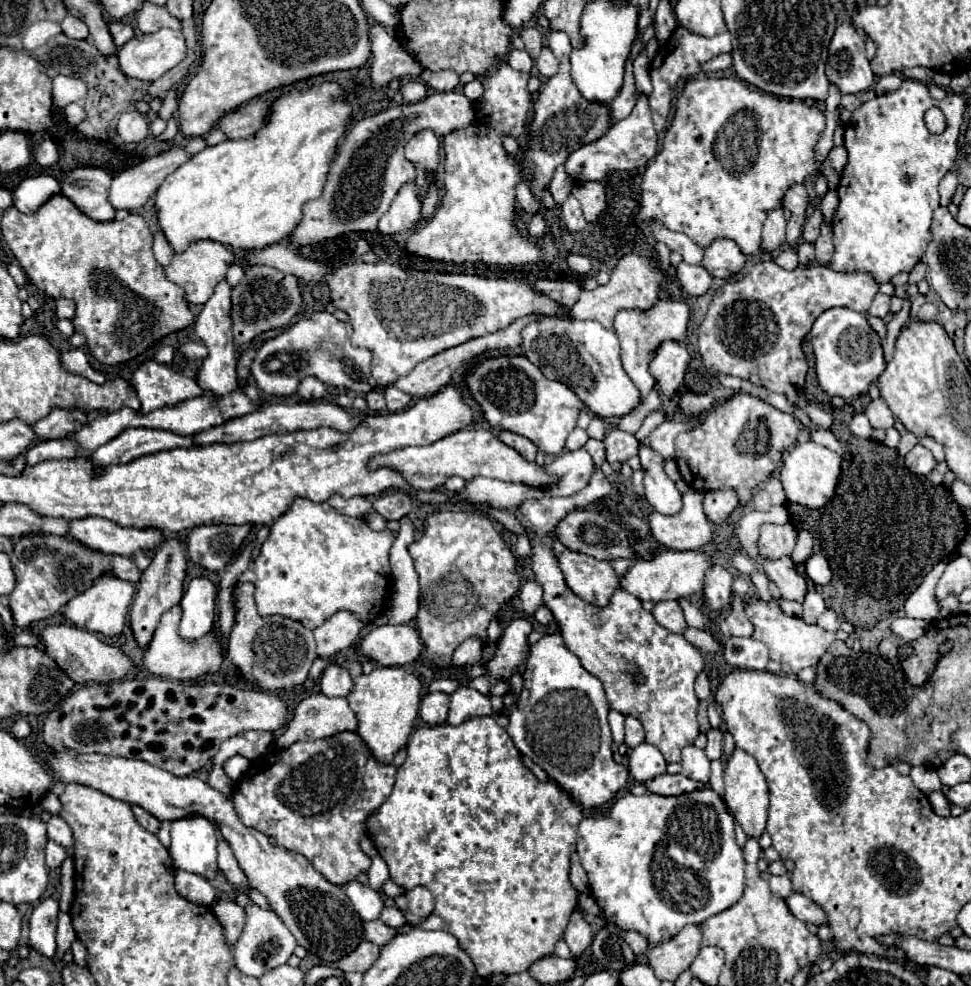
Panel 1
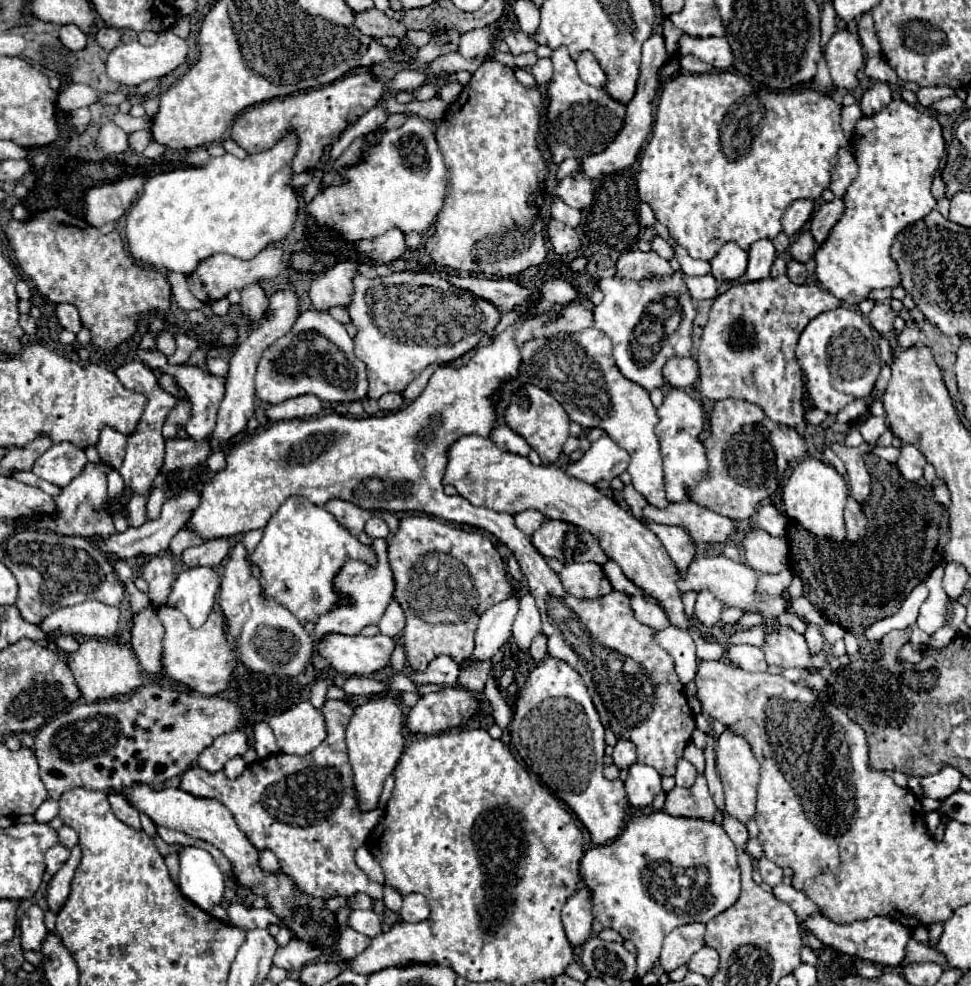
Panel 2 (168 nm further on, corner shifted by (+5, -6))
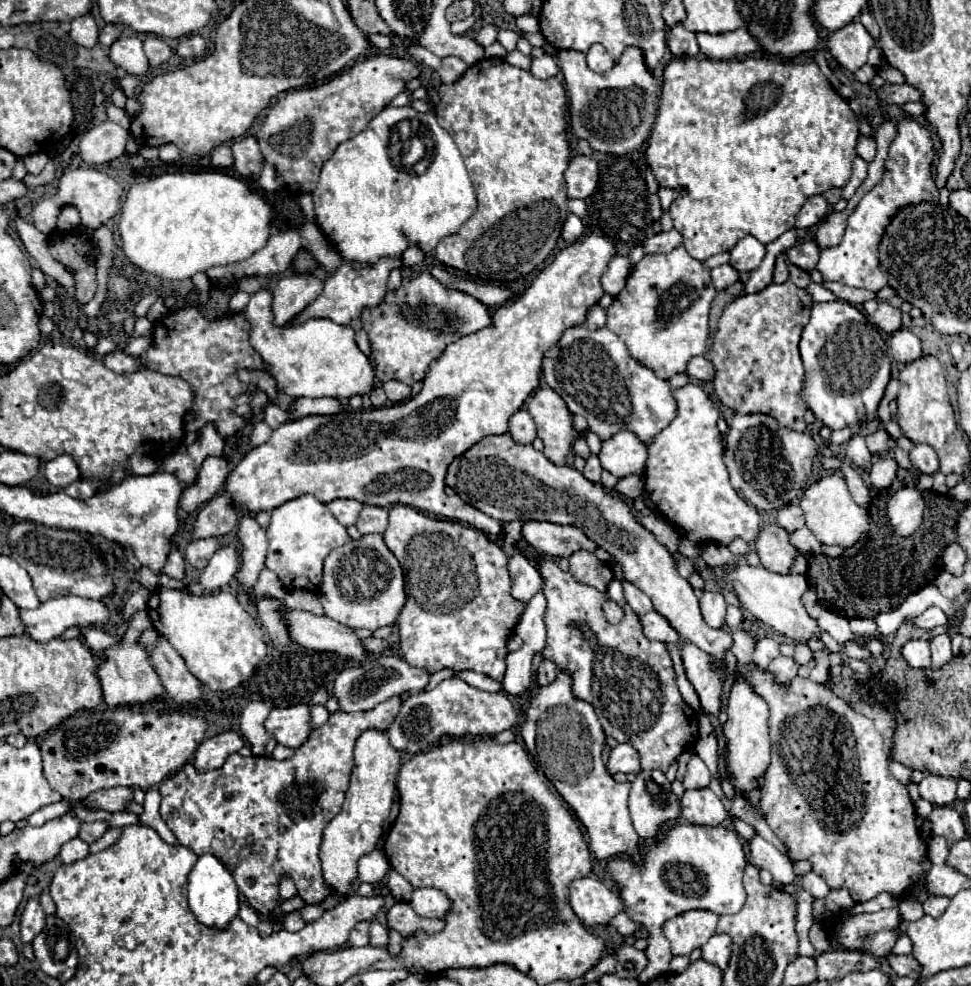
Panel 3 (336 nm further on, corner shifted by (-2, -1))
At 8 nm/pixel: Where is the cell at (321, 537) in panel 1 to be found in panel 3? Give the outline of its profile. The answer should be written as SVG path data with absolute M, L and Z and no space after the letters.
M303 495L271 511L267 539L269 551L265 567L275 571L287 589L319 591L323 575L323 559L331 553L331 549L345 545L351 537L347 529L333 517L333 513L327 509L325 503L317 501L313 495Z

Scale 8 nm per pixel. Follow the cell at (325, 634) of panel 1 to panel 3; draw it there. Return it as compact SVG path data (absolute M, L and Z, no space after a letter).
M363 535L361 539L351 539L347 545L341 545L327 555L325 567L323 567L323 581L319 585L319 599L325 609L325 615L347 627L353 627L353 629L363 627L363 629L375 631L379 627L393 625L405 605L403 569L395 559L395 555L387 549L381 535Z

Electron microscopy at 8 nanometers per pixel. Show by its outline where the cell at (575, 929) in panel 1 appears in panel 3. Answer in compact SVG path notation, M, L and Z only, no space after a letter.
M581 877L581 879L575 879L571 883L571 897L569 897L569 903L573 907L573 911L577 913L577 917L585 923L585 925L605 925L609 923L617 913L625 911L623 909L623 901L617 893L613 893L603 881L599 881L597 877Z

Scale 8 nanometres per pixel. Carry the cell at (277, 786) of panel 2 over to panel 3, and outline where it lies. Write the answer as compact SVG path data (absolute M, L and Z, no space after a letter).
M391 697L365 713L343 713L337 711L329 715L327 723L315 729L305 745L301 745L291 759L275 761L271 757L241 757L239 753L227 757L223 767L197 773L193 765L183 765L175 775L171 775L161 791L161 817L167 827L177 837L177 843L189 847L195 855L211 853L219 857L223 865L233 873L239 891L247 897L249 905L263 917L273 911L273 903L277 901L277 889L281 877L293 879L299 897L309 905L321 903L329 891L323 883L323 873L319 865L319 845L323 837L323 829L331 817L335 817L345 799L345 791L349 787L349 775L353 767L353 747L359 733L369 727L389 727L395 715L401 709L401 697Z

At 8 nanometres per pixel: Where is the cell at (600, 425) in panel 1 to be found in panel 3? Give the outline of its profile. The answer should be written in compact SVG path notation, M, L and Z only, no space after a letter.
M589 457L587 459L587 465L585 465L585 469L583 469L583 477L587 477L587 481L591 481L591 483L599 483L599 477L601 477L601 463L599 463L599 459L597 457Z

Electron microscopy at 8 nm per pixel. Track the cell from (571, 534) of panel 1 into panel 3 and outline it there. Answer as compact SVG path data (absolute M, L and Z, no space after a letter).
M527 521L523 523L521 535L539 555L569 557L579 549L595 551L597 547L581 529L571 525L555 525L549 521Z

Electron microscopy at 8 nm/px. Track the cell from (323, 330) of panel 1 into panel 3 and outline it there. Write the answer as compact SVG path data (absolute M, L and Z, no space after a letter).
M267 289L253 293L243 313L253 327L251 345L269 365L269 373L277 379L279 389L287 395L349 399L353 395L371 393L375 373L369 359L359 351L351 327L337 325L331 319L309 319L297 327L277 327L273 323L271 293Z

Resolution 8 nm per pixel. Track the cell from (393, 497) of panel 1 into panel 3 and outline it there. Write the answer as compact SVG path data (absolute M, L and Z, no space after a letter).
M365 505L355 523L359 533L383 533L387 527L387 509Z

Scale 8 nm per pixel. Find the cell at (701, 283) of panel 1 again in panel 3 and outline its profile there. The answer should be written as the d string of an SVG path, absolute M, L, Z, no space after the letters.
M725 263L725 265L719 265L719 267L711 269L711 279L713 279L715 287L721 291L721 289L733 285L739 279L739 271L735 267L731 267L729 263Z

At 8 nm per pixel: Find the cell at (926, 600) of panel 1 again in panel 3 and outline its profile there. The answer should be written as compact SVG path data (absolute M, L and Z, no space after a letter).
M853 619L851 621L851 629L855 633L877 633L875 621L871 621L871 619Z

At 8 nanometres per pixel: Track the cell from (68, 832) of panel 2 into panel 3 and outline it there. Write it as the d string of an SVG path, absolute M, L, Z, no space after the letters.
M95 821L95 823L83 823L81 831L79 831L79 839L83 839L85 843L95 843L97 839L101 839L105 835L105 831L109 829L107 821Z

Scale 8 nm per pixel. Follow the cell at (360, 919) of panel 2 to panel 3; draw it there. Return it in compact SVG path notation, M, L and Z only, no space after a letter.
M371 923L371 931L369 931L369 945L371 947L387 947L389 945L389 929L381 923Z

